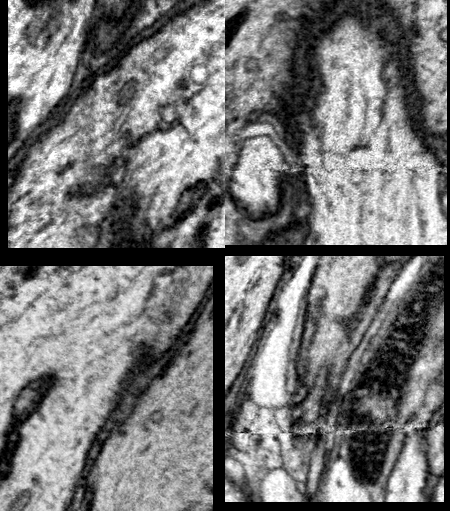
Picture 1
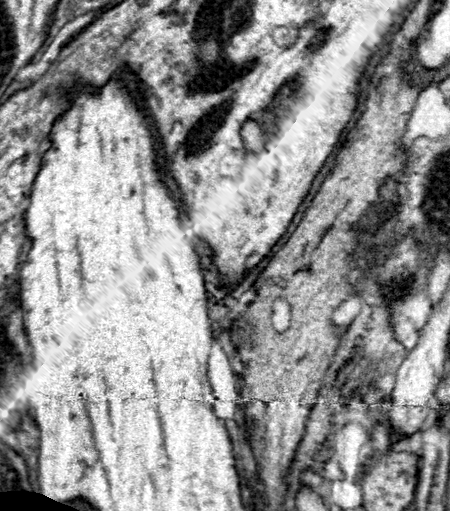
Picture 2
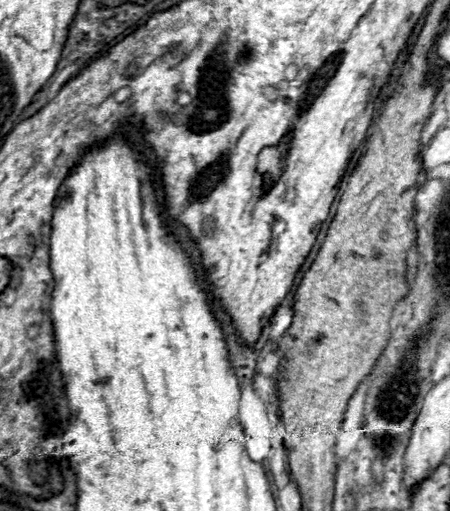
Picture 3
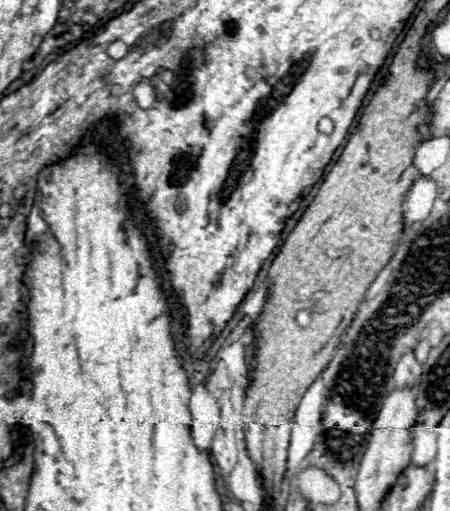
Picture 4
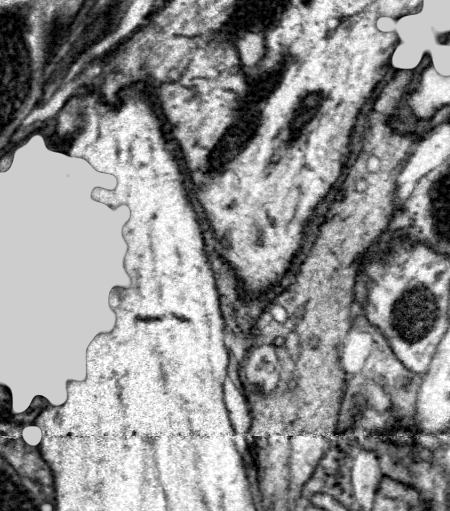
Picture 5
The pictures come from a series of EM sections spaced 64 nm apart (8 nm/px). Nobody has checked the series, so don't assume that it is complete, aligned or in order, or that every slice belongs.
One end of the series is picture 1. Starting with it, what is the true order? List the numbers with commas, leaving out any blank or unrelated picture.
1, 4, 3, 2, 5

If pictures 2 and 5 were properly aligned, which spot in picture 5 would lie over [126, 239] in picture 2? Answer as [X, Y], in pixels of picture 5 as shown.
[147, 268]

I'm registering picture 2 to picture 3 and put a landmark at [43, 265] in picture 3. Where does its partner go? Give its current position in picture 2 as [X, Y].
[24, 224]

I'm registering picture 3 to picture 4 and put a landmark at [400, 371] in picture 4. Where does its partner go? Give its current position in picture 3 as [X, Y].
[442, 374]

